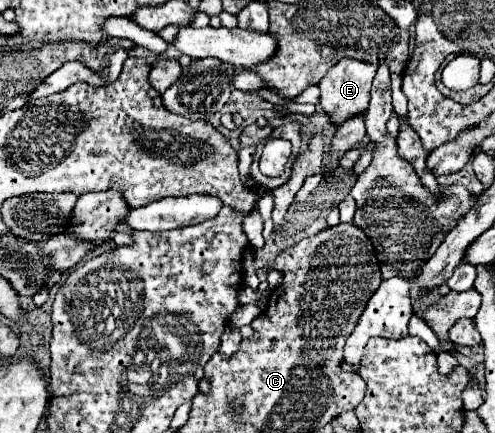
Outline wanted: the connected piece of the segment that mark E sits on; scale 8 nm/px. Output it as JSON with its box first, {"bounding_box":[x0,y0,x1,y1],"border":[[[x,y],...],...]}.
{"bounding_box":[318,59,378,127],"border":[[[342,59],[322,79],[322,83],[318,85],[320,91],[322,91],[320,107],[328,115],[330,123],[334,127],[344,123],[344,119],[350,119],[352,115],[364,115],[368,111],[370,87],[372,87],[372,79],[376,75],[376,69],[378,67],[370,65],[370,63],[362,63],[362,61],[354,61],[354,59]]]}

